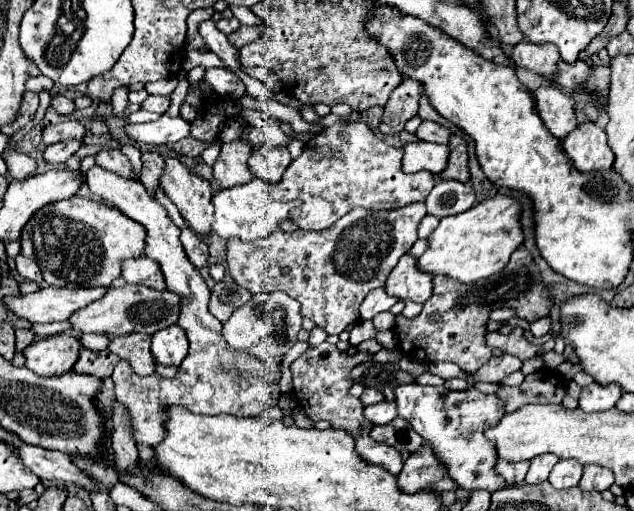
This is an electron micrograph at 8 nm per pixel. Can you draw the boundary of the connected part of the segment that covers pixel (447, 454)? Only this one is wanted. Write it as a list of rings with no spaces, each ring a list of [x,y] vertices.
[[[419,383],[399,385],[395,389],[395,395],[397,395],[399,415],[403,419],[407,419],[411,423],[411,427],[425,441],[431,443],[433,453],[449,469],[449,477],[453,477],[461,489],[465,489],[465,491],[485,489],[485,491],[493,493],[497,489],[509,487],[509,483],[503,477],[497,477],[497,473],[493,471],[493,465],[497,463],[497,449],[493,449],[493,441],[489,441],[485,437],[485,429],[489,429],[489,425],[497,425],[497,421],[501,421],[501,417],[505,415],[505,407],[501,405],[501,399],[497,399],[497,395],[485,395],[485,393],[477,391],[475,387],[469,387],[465,391],[449,391],[445,387],[423,387]]]

